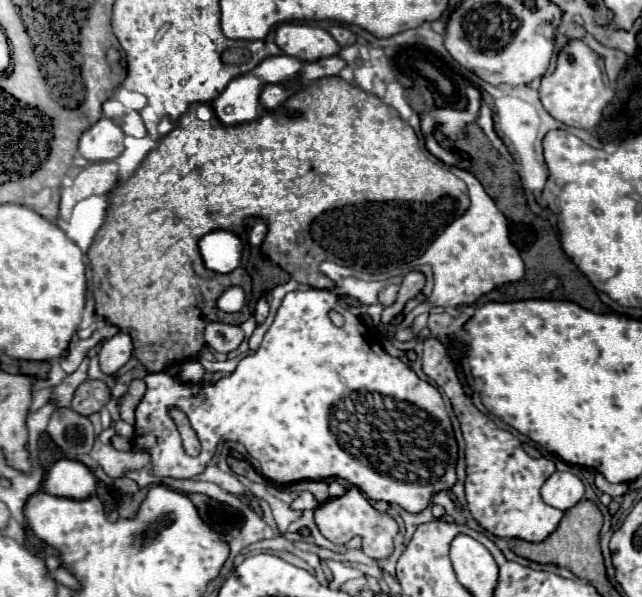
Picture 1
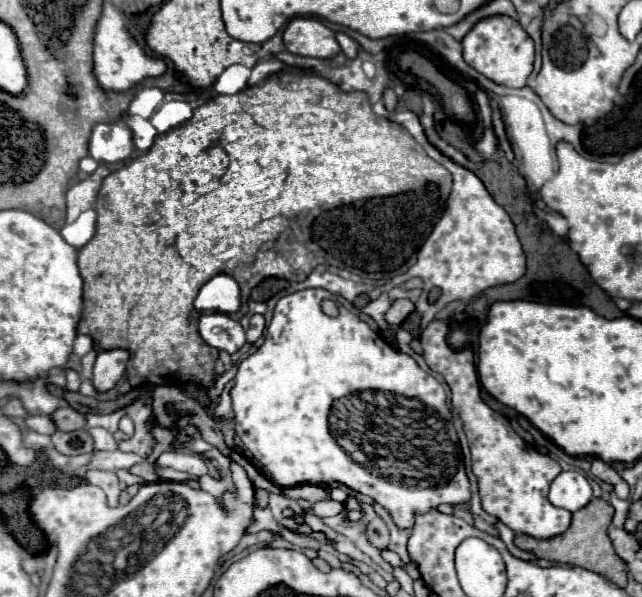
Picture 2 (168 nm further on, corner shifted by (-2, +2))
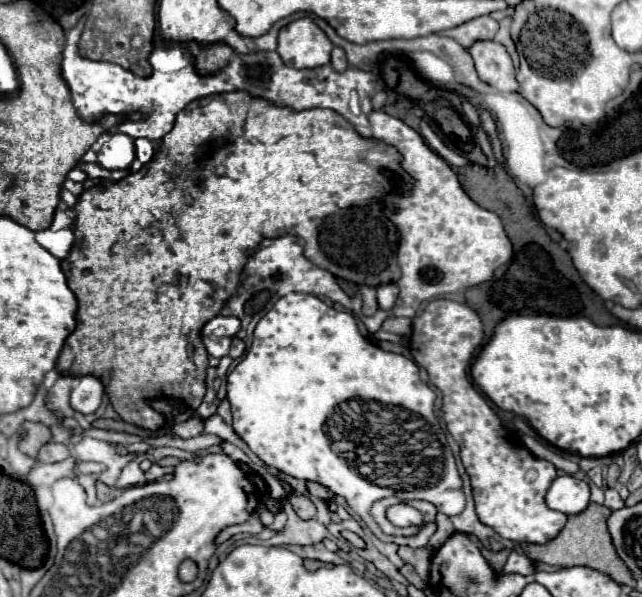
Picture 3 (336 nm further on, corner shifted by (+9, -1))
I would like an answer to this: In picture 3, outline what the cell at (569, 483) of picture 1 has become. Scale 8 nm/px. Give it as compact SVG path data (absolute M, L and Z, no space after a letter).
M568 474L558 476L546 492L546 506L568 516L580 514L588 506L588 502L590 502L588 484Z

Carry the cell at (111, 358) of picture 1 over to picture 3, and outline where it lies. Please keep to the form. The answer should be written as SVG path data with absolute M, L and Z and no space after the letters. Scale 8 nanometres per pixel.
M80 376L74 390L72 390L72 398L70 404L74 410L82 412L82 414L92 414L104 396L104 384L98 376Z

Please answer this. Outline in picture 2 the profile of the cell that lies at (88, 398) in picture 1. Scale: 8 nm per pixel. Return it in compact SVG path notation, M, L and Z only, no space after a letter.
M67 407L53 411L49 417L51 417L51 421L55 423L55 427L57 427L59 431L65 431L65 433L83 429L83 425L85 425L85 417L83 417L79 411L67 409Z

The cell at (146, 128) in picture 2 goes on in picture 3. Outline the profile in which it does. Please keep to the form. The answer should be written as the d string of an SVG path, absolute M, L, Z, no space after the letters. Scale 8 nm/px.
M136 138L134 144L136 144L136 160L138 160L140 164L150 162L152 156L154 156L154 146L152 146L152 142L146 140L146 138Z

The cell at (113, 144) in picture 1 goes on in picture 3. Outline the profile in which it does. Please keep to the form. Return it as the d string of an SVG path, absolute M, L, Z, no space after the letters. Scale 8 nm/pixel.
M112 134L112 138L98 150L96 162L106 170L126 170L134 160L134 138L128 134Z

